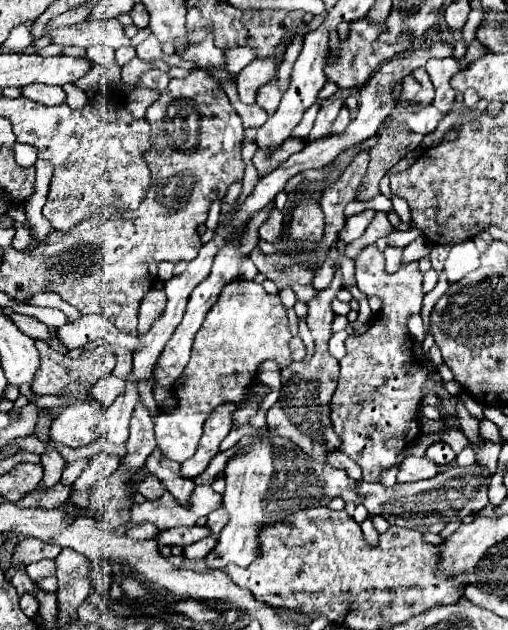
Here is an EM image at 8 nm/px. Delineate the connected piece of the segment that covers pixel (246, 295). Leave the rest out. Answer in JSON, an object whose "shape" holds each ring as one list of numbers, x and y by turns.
{"shape":[[241,278,229,282,221,290,215,306,207,312,199,334,195,334,191,360,173,384,173,394,179,406,159,410,153,416,157,448,161,448,163,456,167,460,183,462,195,454,203,422,211,410,221,404,235,404,235,410,231,412,235,426,249,424,249,420,261,412,261,404,265,400,265,394,253,392,259,384,259,366,265,360,275,360,279,368,289,366,289,340,287,312,277,294,265,292,257,282]]}

